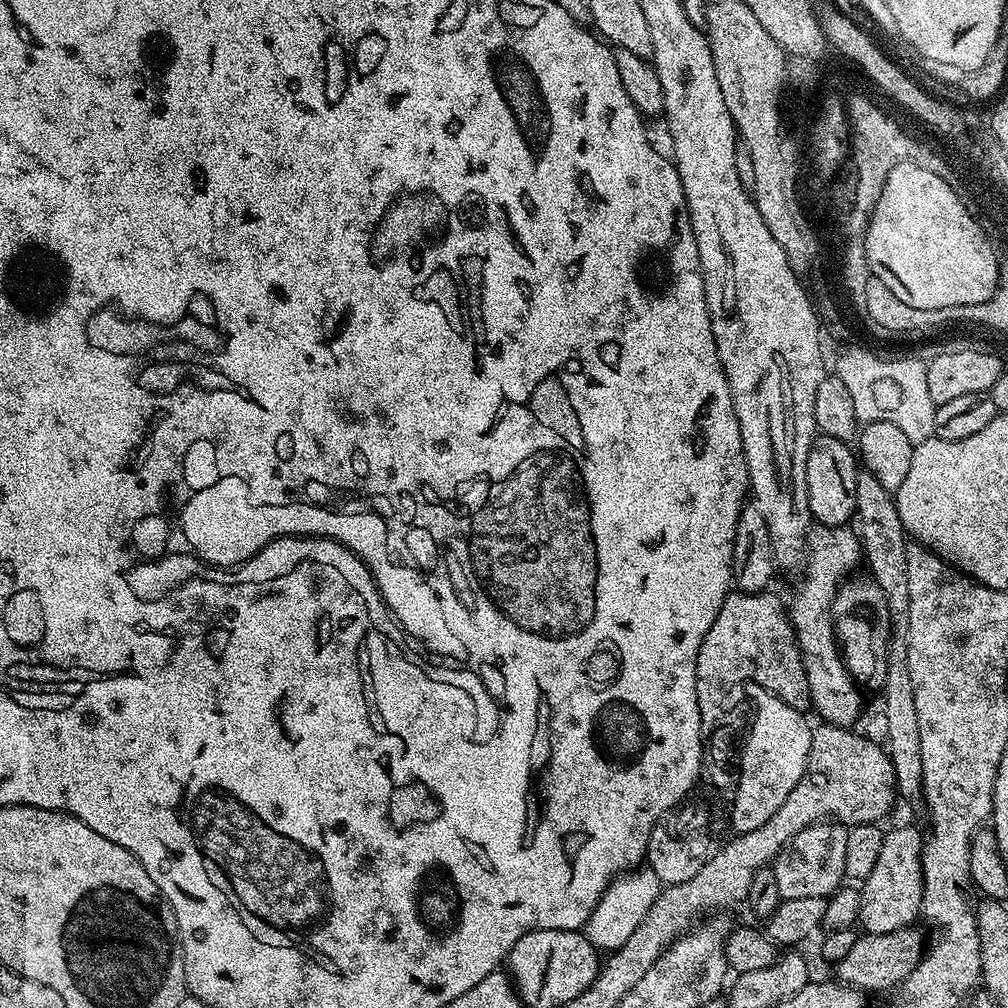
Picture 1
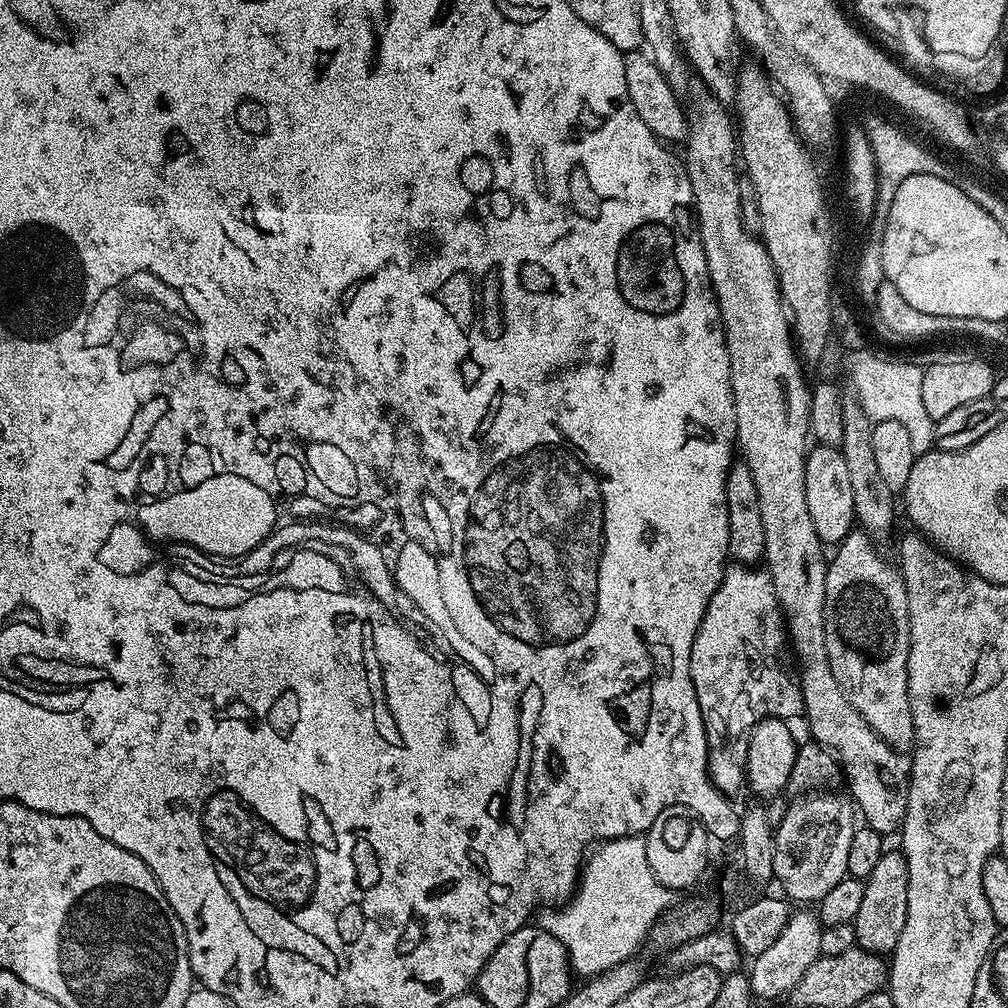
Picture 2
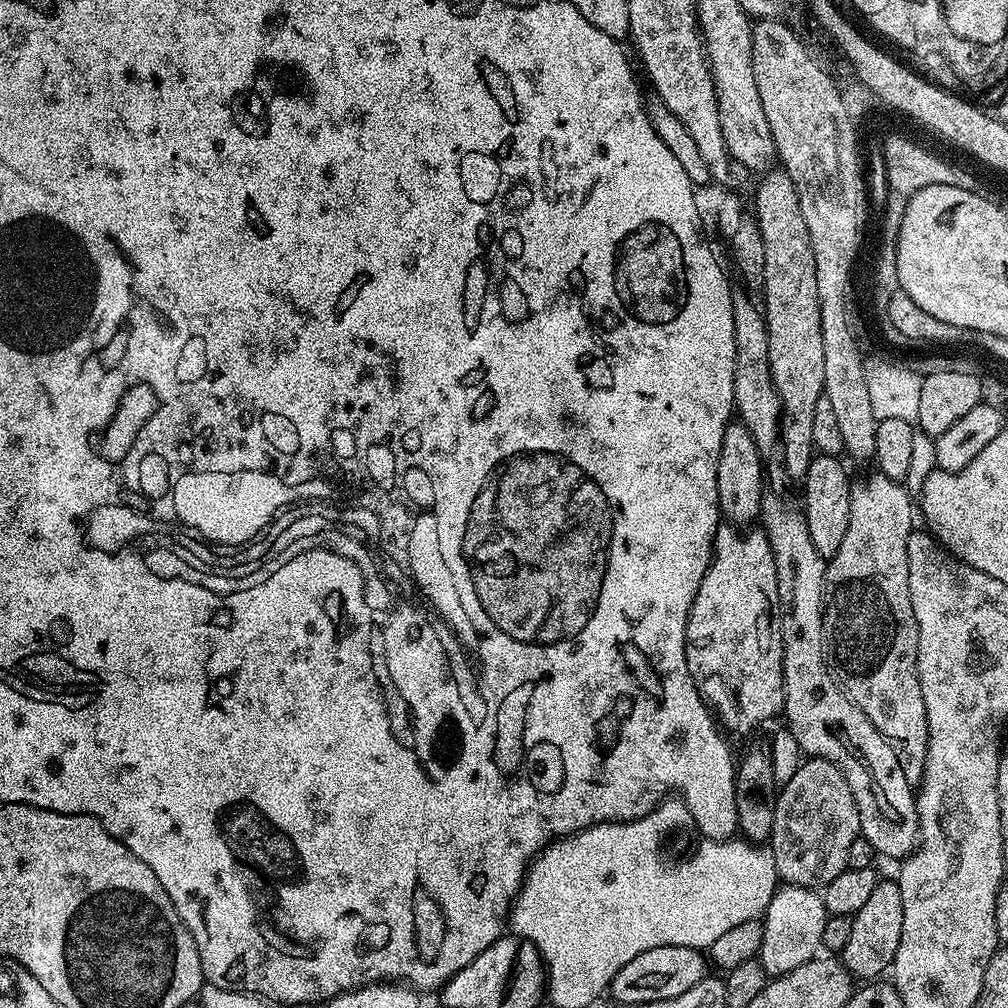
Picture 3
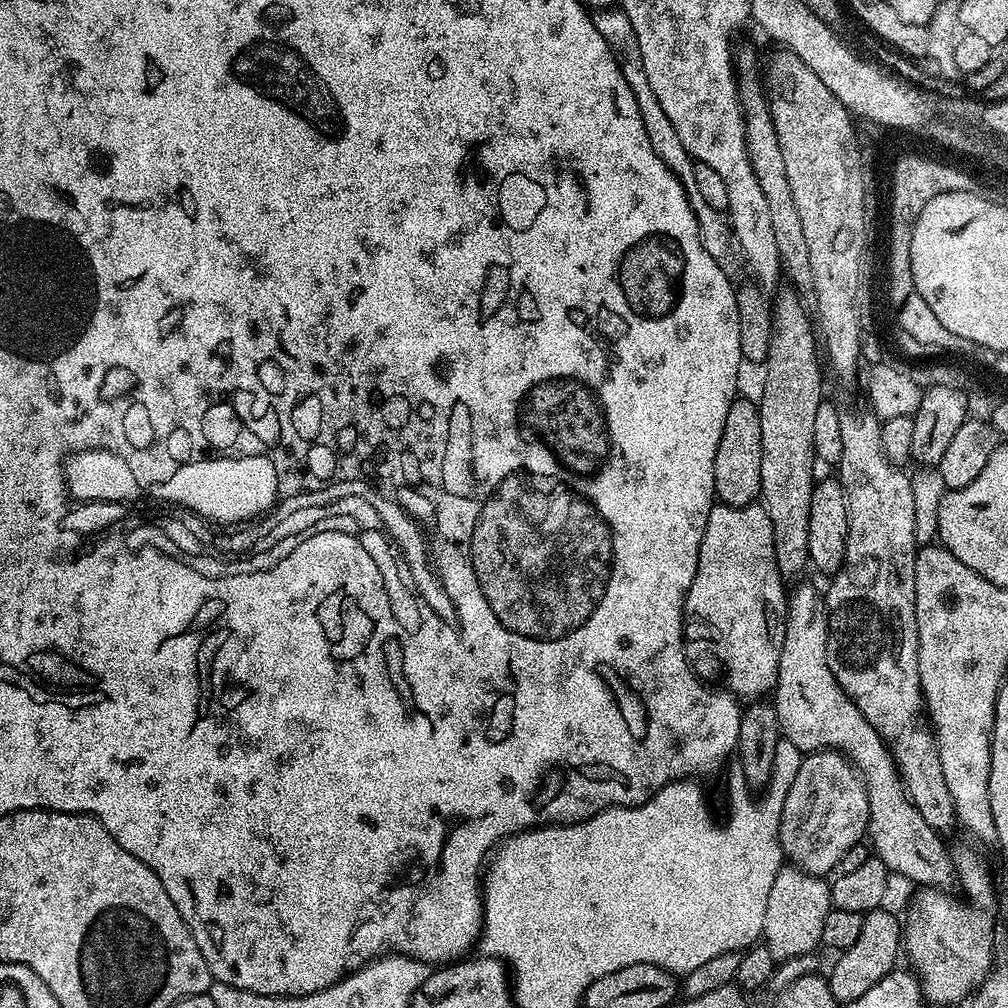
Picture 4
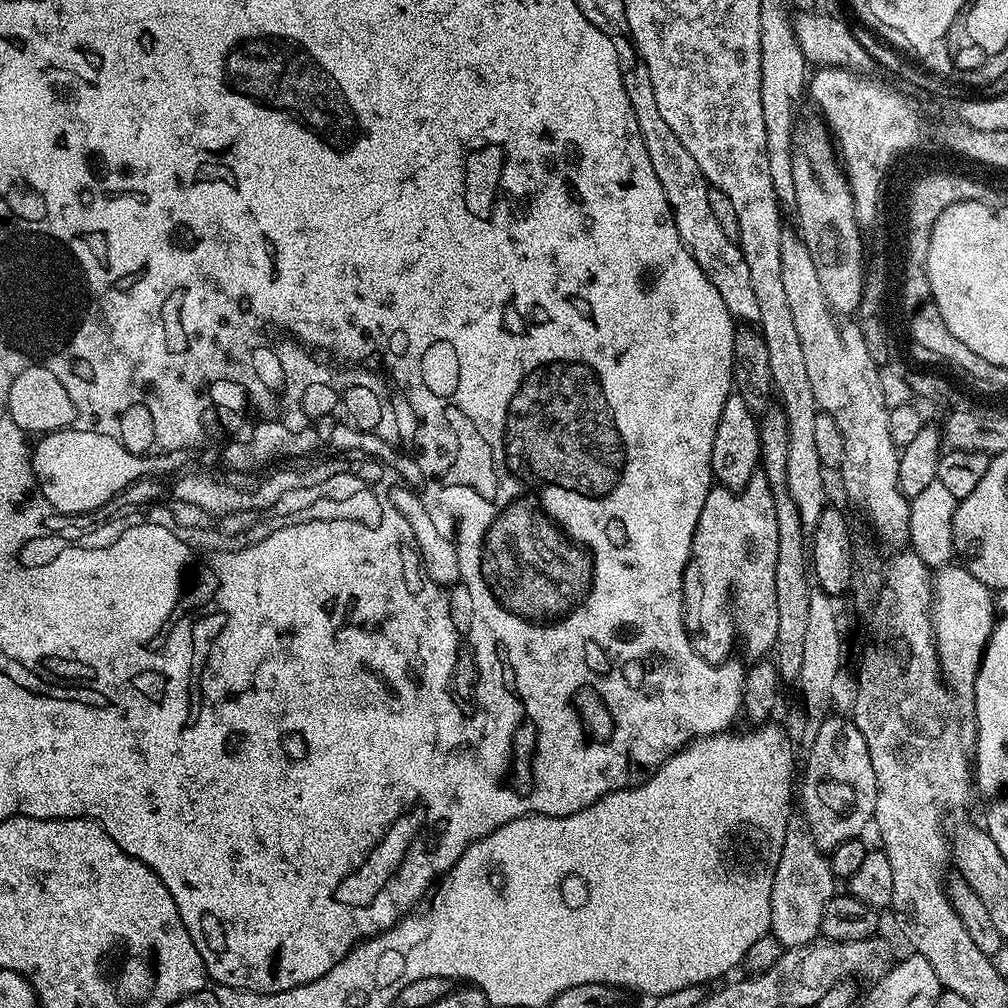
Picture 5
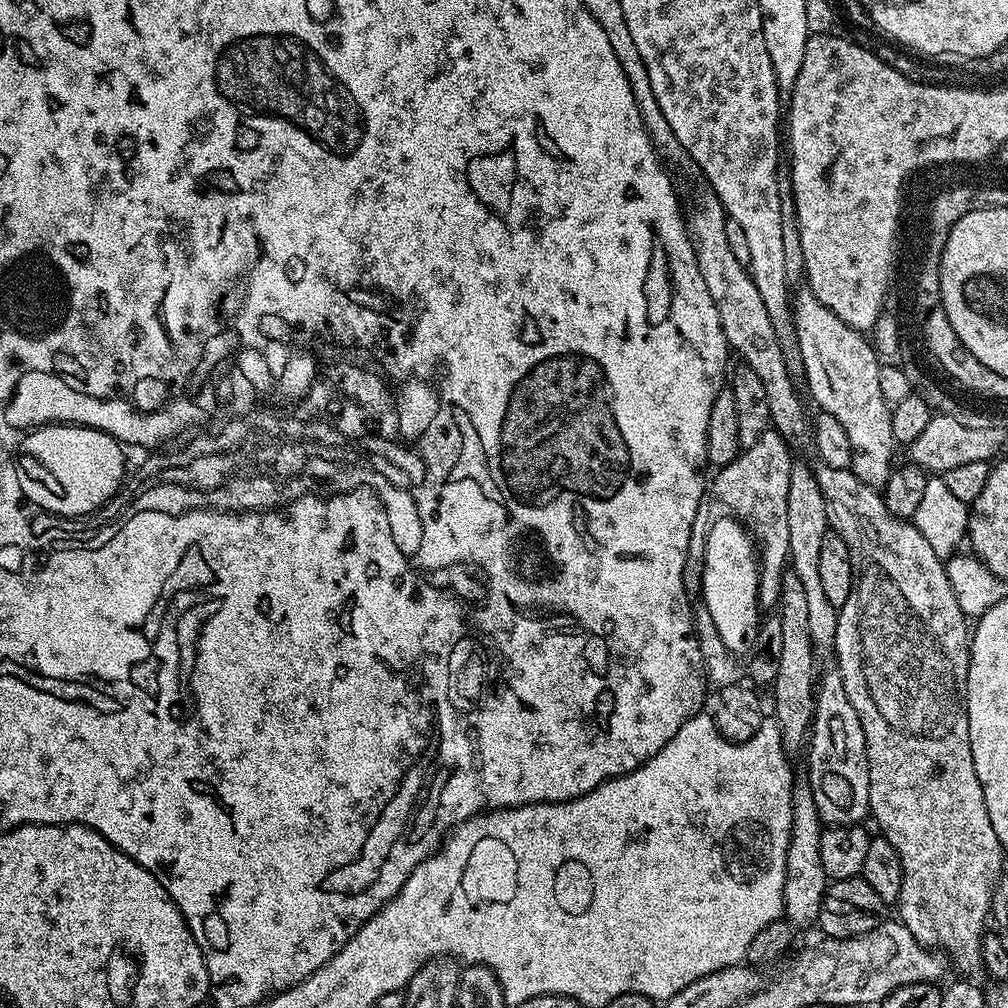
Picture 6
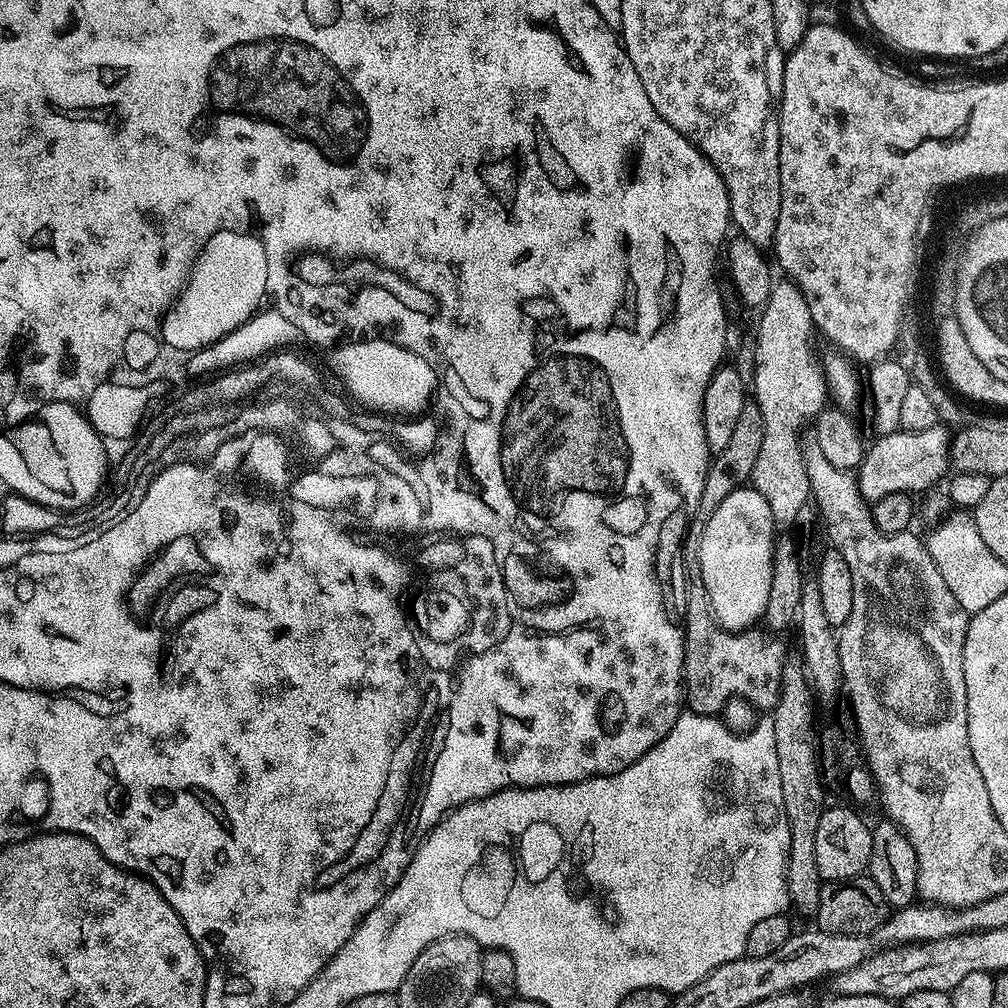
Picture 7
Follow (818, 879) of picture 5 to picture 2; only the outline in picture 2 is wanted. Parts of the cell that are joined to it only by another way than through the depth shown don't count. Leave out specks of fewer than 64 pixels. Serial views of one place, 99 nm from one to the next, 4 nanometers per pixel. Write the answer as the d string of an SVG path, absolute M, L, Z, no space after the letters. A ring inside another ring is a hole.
M793 911L786 930L782 930L782 934L778 934L778 939L751 961L752 972L747 973L747 978L752 987L753 997L760 999L761 996L764 1000L776 1000L779 996L787 997L792 993L794 986L802 982L802 974L806 974L806 970L810 970L810 966L814 966L814 962L821 957L821 927L819 915L815 911Z

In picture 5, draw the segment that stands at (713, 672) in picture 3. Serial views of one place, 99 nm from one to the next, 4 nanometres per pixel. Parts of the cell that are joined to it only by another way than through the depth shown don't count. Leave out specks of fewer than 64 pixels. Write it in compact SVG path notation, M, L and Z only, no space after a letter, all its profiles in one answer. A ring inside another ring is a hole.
M762 474L754 475L746 486L733 490L713 486L706 494L702 514L692 529L690 558L684 571L684 629L694 650L706 662L721 665L733 655L736 632L752 658L764 658L776 647L778 638L778 598L774 594L774 565L778 563L778 514L772 487Z

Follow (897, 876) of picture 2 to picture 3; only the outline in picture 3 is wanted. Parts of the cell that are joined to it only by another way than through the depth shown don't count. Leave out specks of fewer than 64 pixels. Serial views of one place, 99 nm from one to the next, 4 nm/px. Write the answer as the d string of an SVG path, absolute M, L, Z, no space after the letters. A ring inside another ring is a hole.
M881 879L874 886L870 898L858 910L858 914L852 917L852 929L850 938L846 942L842 953L842 963L846 969L857 981L872 982L891 969L894 958L898 954L898 942L902 942L902 894L900 893L899 883L895 879Z

